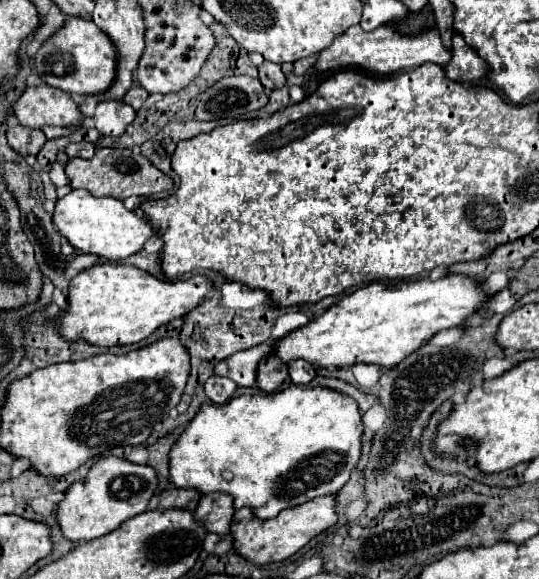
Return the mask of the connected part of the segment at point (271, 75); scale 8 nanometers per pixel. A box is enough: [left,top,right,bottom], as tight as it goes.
[259,61,285,89]

